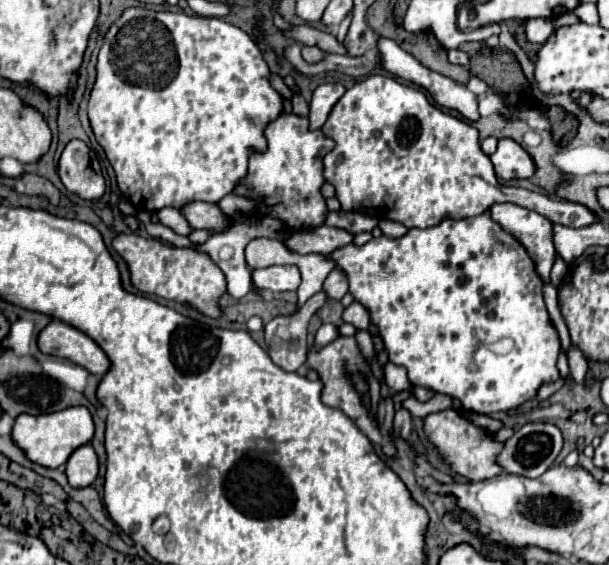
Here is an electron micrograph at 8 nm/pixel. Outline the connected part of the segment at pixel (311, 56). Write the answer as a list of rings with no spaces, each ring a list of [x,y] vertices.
[[[303,46],[303,48],[301,48],[301,56],[303,56],[303,60],[305,60],[307,64],[315,64],[315,62],[319,62],[325,54],[323,54],[319,48],[315,48],[315,46]]]

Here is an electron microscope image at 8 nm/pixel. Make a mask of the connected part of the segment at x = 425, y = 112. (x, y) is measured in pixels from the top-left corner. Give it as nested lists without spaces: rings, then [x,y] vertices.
[[[367,76],[355,82],[335,104],[329,120],[323,126],[335,148],[325,156],[325,180],[335,186],[337,200],[347,212],[361,212],[375,218],[395,220],[407,228],[431,228],[445,218],[471,218],[485,212],[495,202],[513,202],[547,216],[555,224],[583,228],[593,224],[593,212],[575,202],[563,202],[531,190],[505,186],[497,180],[489,156],[479,146],[479,132],[469,122],[443,112],[427,100],[421,90],[399,84],[391,76]]]

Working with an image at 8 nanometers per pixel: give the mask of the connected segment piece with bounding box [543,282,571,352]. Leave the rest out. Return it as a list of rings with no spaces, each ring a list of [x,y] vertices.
[[[543,284],[543,298],[545,298],[545,306],[547,306],[547,312],[551,316],[551,320],[555,322],[557,326],[557,332],[559,332],[559,340],[563,344],[563,350],[567,352],[569,344],[571,344],[571,336],[569,336],[569,328],[563,320],[563,314],[559,312],[559,296],[557,296],[557,290],[553,284]]]

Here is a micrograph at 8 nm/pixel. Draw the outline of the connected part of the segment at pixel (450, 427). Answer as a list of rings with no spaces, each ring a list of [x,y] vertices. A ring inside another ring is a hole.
[[[441,410],[437,414],[429,414],[425,418],[425,432],[427,432],[429,440],[437,444],[439,452],[449,460],[451,468],[455,472],[459,472],[461,476],[469,478],[471,482],[487,480],[487,478],[493,478],[493,476],[497,476],[497,474],[503,472],[501,466],[495,462],[495,458],[501,452],[503,444],[495,442],[489,432],[485,432],[485,430],[475,428],[473,424],[469,424],[457,412],[453,412],[453,410]]]

